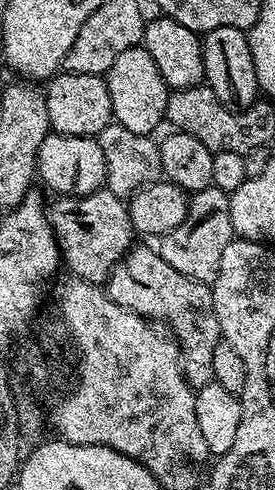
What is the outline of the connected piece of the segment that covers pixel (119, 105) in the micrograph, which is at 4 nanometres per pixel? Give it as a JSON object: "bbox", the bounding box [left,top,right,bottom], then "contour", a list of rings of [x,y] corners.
{"bbox":[104,45,171,136],"contour":[[[139,45],[124,49],[124,53],[112,61],[112,69],[106,71],[104,78],[112,97],[113,122],[124,125],[124,129],[131,133],[153,136],[154,130],[166,119],[171,90],[166,86],[164,77],[160,77],[160,69],[156,69],[156,61],[148,57],[145,47]]]}

